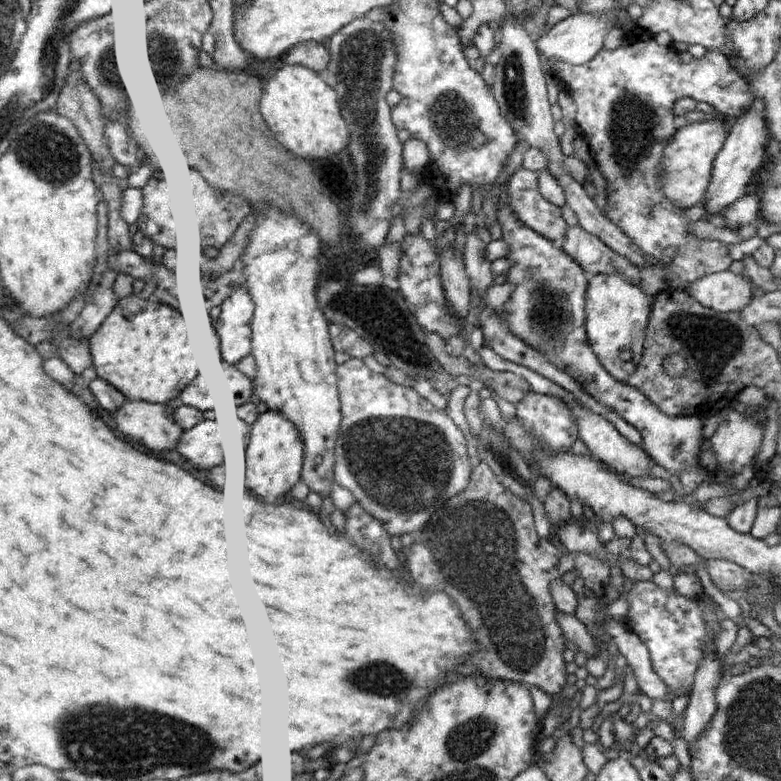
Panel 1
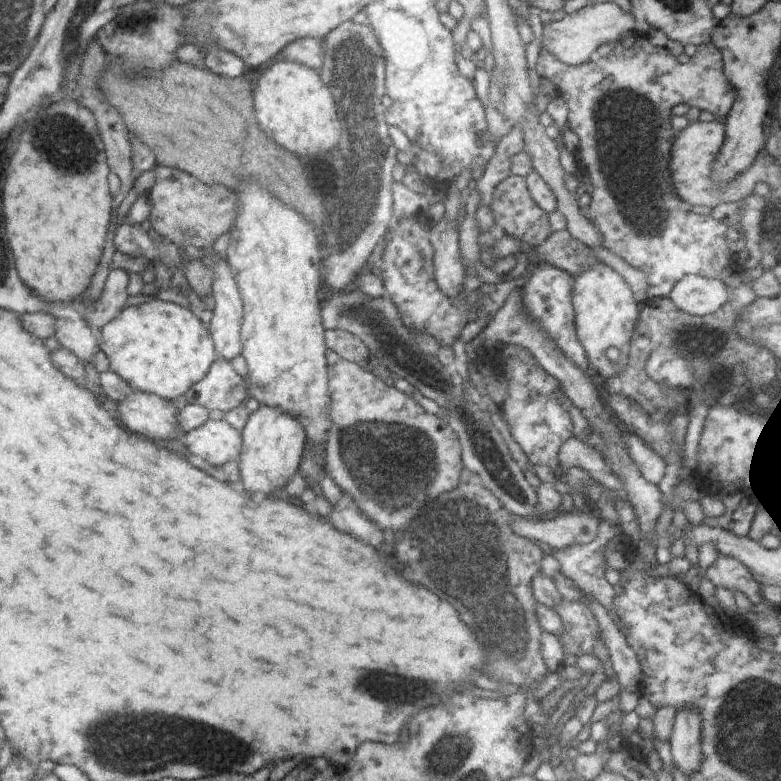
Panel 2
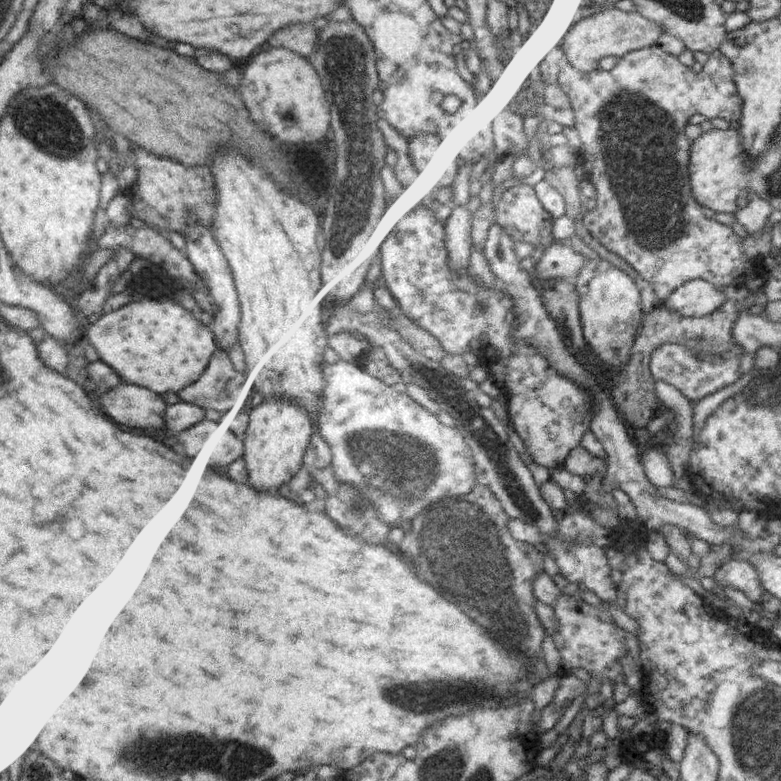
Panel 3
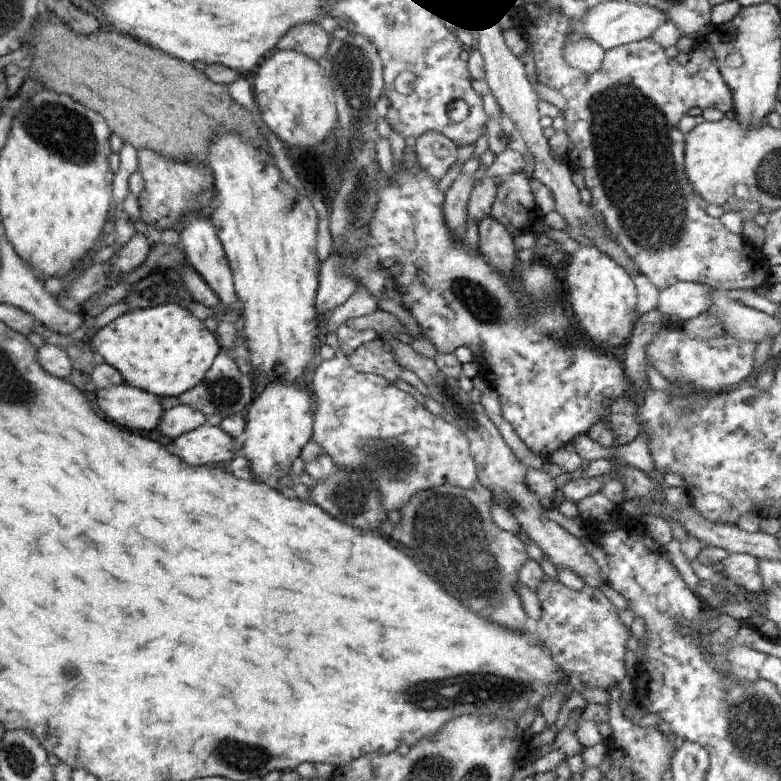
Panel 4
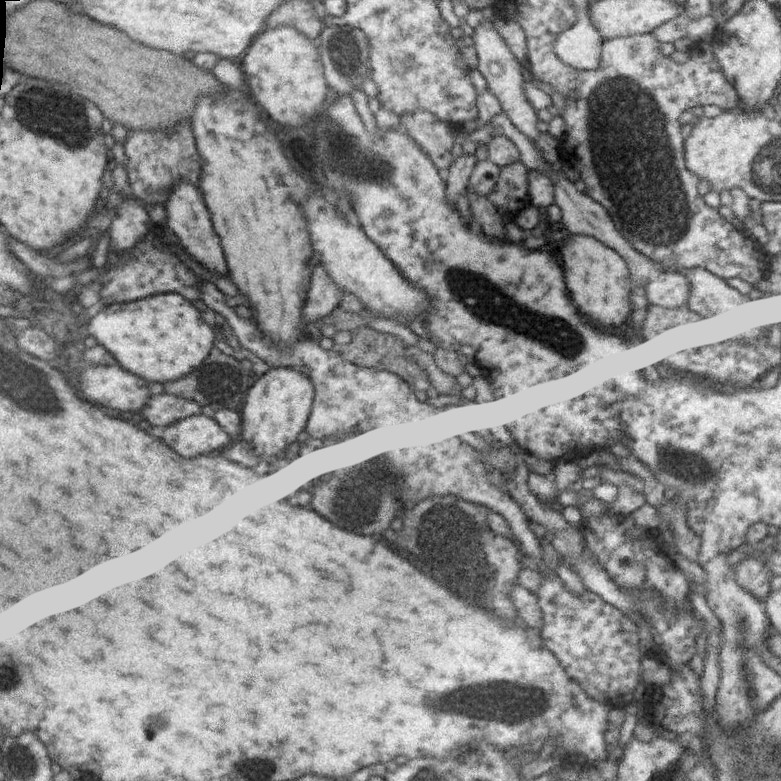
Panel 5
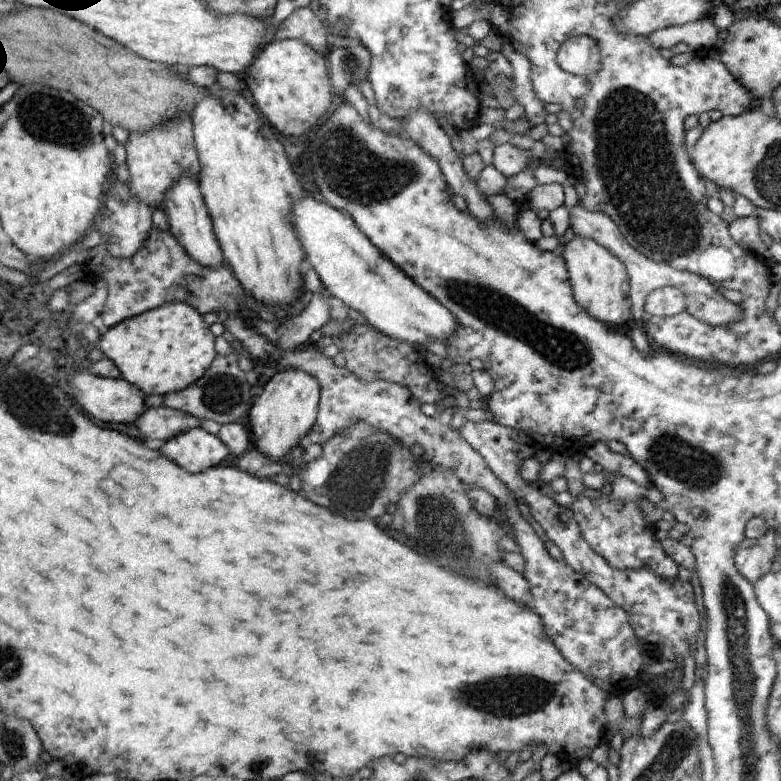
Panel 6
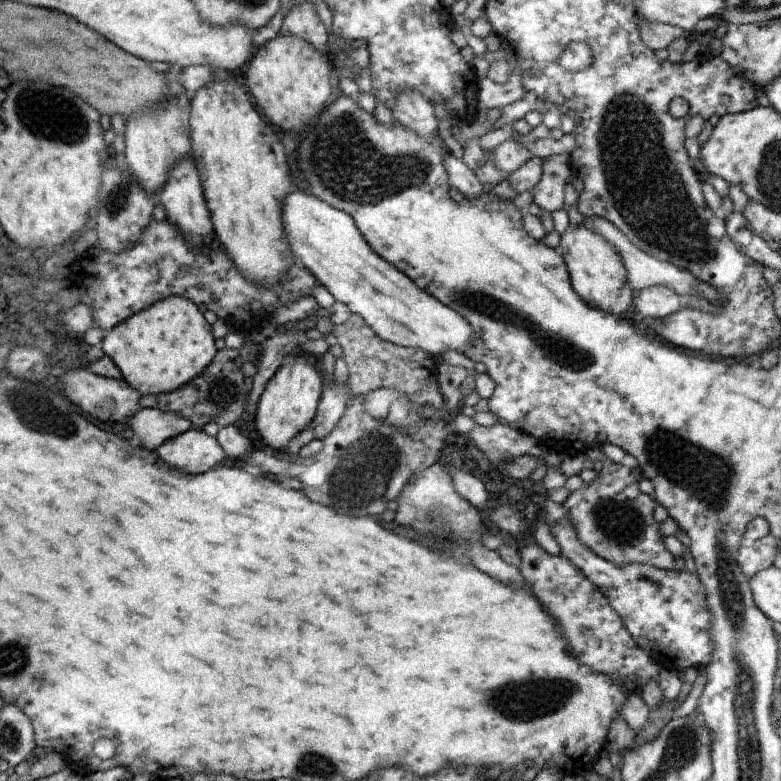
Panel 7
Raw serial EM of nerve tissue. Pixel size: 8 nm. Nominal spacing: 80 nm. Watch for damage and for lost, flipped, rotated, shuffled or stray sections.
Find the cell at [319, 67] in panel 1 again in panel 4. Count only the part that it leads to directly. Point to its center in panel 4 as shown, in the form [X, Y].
[311, 39]

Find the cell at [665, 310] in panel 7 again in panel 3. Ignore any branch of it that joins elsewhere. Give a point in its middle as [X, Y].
[695, 299]

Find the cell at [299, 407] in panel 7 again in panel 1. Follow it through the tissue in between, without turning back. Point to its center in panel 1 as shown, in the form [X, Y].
[274, 464]

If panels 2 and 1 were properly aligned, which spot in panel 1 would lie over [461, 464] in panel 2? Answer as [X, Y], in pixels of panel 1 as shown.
[471, 462]

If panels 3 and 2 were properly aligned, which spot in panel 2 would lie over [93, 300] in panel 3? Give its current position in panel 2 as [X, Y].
[101, 306]

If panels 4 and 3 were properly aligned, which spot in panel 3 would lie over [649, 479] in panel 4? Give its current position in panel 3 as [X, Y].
[655, 483]

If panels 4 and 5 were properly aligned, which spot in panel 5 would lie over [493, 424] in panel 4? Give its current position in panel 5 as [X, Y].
[498, 436]

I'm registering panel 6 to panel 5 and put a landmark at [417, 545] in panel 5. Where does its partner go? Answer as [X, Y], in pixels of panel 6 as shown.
[412, 533]

